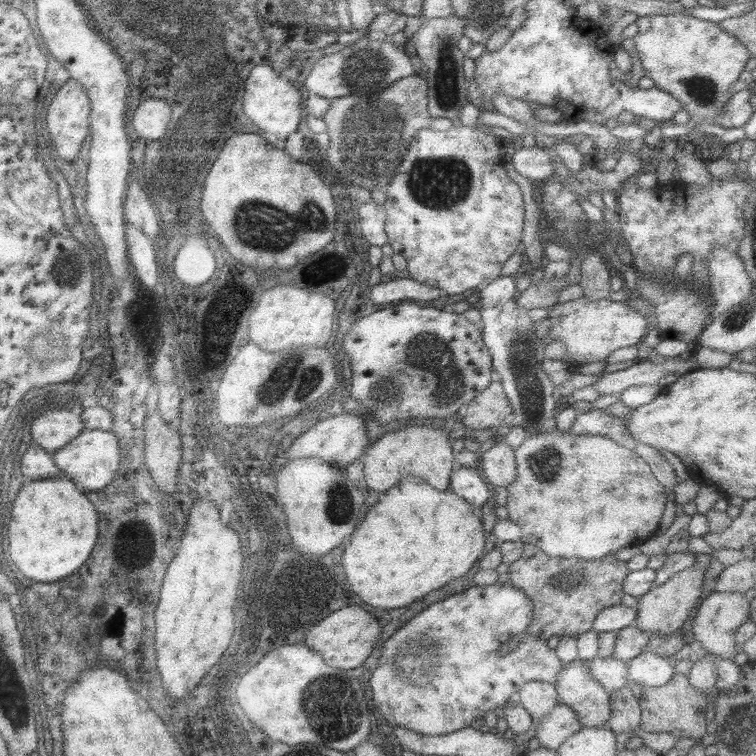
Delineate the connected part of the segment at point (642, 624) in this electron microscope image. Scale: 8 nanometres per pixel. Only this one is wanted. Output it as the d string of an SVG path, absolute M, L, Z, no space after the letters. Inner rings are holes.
M696 564L689 568L683 568L681 572L676 572L665 580L659 586L653 585L645 594L636 599L636 615L633 625L641 632L649 634L663 634L665 636L680 630L681 624L687 620L689 612L697 606L699 596L704 592L703 573L705 570L699 570Z

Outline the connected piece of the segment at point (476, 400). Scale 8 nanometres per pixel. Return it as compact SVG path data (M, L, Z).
M491 381L460 410L463 426L472 431L497 428L510 412L511 407L499 381Z

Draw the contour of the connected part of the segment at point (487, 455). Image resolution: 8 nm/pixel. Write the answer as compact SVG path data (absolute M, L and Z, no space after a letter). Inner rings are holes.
M497 441L481 456L482 479L491 486L505 487L513 482L516 473L516 462L512 448L504 441Z

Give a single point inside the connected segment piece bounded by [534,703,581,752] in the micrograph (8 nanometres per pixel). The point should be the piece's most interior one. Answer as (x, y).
(561, 722)

